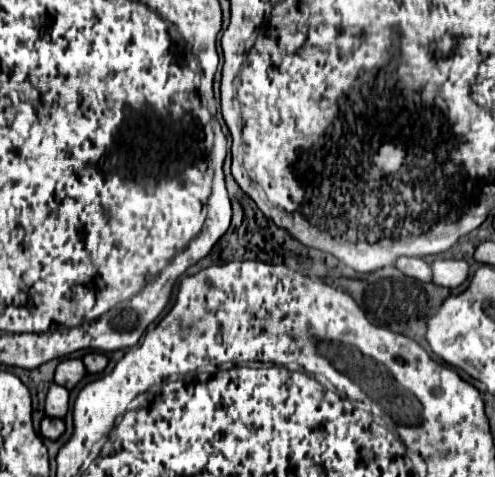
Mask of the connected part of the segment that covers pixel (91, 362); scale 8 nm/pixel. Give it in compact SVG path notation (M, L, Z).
M90 352L86 354L84 358L84 364L86 364L86 370L96 374L96 372L102 372L106 366L108 366L108 356L106 354L100 354L100 352Z

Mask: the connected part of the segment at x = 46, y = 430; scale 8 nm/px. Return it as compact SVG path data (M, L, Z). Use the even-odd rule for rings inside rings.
M44 418L42 424L40 424L40 434L48 440L58 440L62 434L64 434L66 426L64 426L64 420L60 418Z

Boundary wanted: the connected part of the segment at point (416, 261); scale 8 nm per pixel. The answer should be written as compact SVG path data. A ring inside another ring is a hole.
M398 258L396 260L396 268L400 272L404 272L406 276L410 278L416 278L416 280L422 280L422 282L432 282L432 272L430 272L430 264L424 262L422 258Z

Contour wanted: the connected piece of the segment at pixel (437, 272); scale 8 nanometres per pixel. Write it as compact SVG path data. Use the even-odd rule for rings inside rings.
M436 260L432 262L434 284L446 288L458 288L468 278L470 264L466 260Z

